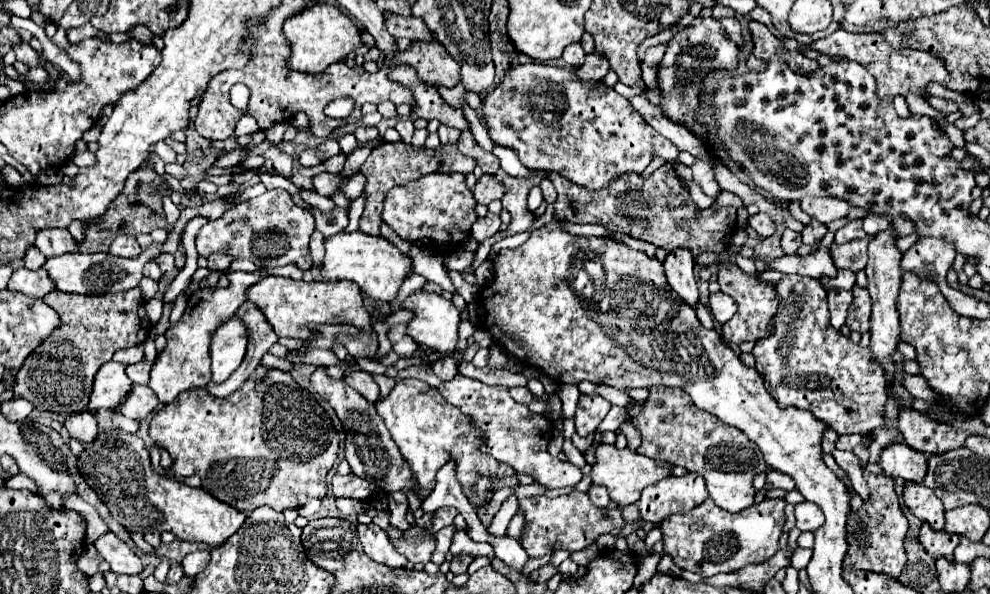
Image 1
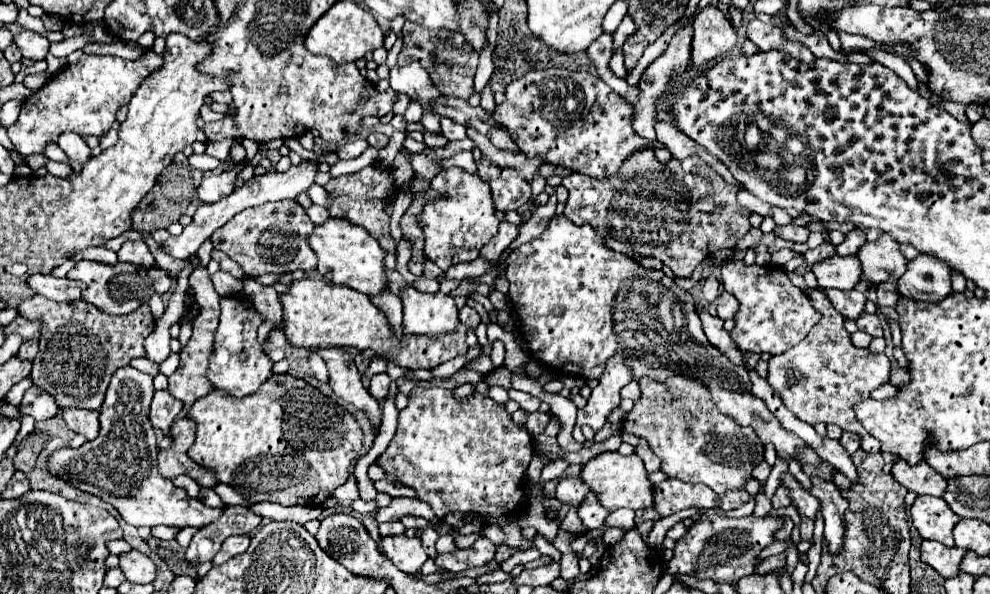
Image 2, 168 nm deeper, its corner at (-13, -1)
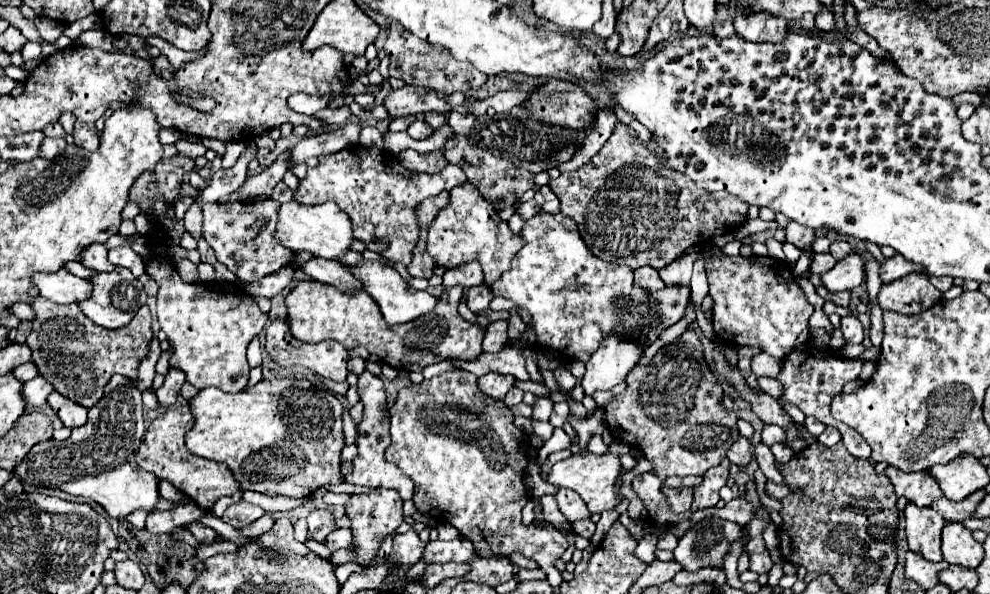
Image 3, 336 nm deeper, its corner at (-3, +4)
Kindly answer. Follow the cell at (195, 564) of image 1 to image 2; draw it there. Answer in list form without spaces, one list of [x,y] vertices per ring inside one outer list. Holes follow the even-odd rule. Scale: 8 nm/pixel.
[[[230,536],[230,538],[226,538],[224,544],[222,544],[222,548],[220,548],[220,552],[214,556],[212,564],[214,564],[214,566],[224,564],[228,558],[232,558],[232,556],[244,552],[248,544],[250,544],[250,536]]]

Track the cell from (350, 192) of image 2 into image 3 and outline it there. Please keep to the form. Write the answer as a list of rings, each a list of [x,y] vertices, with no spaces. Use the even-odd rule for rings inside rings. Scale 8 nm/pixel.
[[[356,147],[352,149],[342,149],[340,153],[330,153],[324,157],[318,157],[318,165],[314,169],[308,169],[306,177],[298,183],[294,191],[294,201],[304,203],[304,205],[316,205],[316,203],[326,203],[334,201],[352,221],[354,229],[354,239],[364,241],[366,249],[382,255],[390,263],[402,263],[408,265],[412,261],[412,251],[416,247],[420,227],[416,221],[416,207],[432,195],[438,195],[440,191],[450,191],[456,185],[462,185],[466,181],[466,175],[460,167],[456,165],[446,165],[440,169],[440,173],[412,173],[400,165],[400,161],[388,153],[386,149],[378,147]]]

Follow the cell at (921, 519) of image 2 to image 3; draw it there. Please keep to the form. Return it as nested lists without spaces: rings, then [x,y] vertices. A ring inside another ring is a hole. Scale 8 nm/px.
[[[908,503],[904,509],[906,517],[906,537],[908,537],[908,549],[912,553],[920,553],[926,561],[942,561],[940,553],[940,533],[944,527],[944,517],[926,507],[920,509],[914,503]]]

